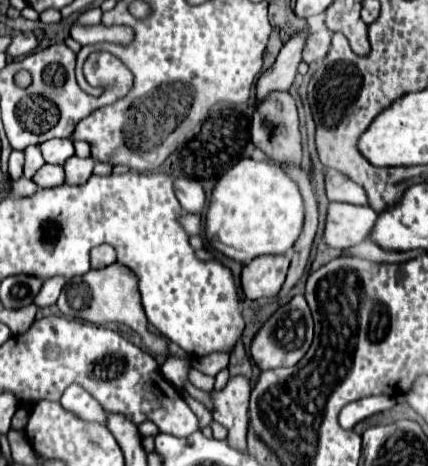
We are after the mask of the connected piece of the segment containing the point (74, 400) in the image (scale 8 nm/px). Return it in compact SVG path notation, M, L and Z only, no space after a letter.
M73 383L65 389L65 393L61 395L61 405L77 415L81 415L81 419L89 419L89 421L97 421L97 423L105 423L105 415L103 415L103 407L97 403L97 399L93 399L93 395L89 395L81 385Z

